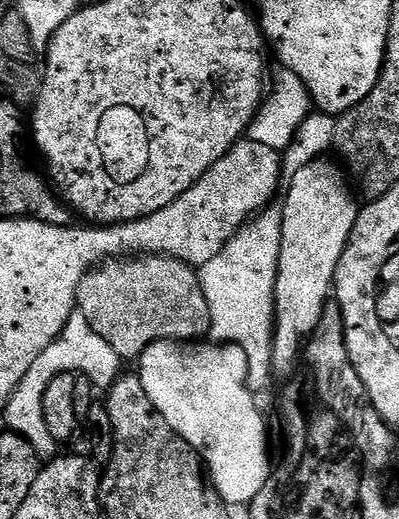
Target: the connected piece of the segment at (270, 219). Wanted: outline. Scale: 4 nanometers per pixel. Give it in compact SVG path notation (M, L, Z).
M266 208L253 220L245 224L225 244L224 250L214 256L210 262L201 265L199 280L209 308L210 336L221 344L234 344L244 350L248 358L248 378L246 385L251 393L260 396L269 386L273 375L273 315L275 279L278 276L280 246L283 240L282 215L279 209Z

